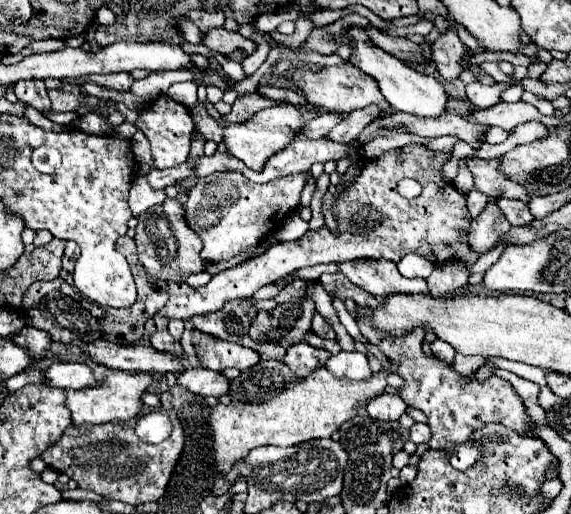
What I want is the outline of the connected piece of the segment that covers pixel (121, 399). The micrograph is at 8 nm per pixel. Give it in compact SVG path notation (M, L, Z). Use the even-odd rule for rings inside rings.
M96 366L96 372L104 376L104 384L100 384L100 388L66 390L66 408L72 412L72 424L74 426L106 424L106 422L134 418L142 408L142 394L152 384L152 378L148 374L128 374L104 366Z

